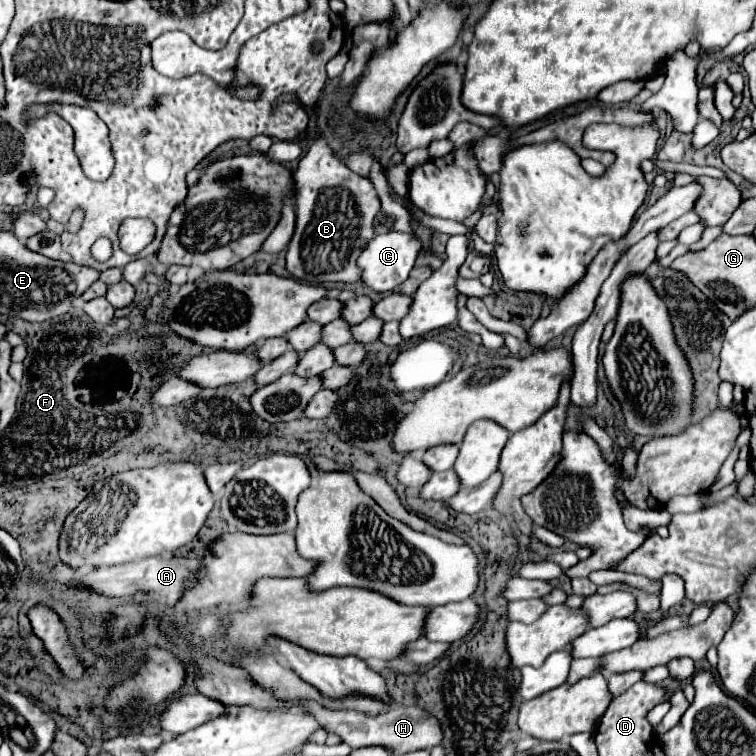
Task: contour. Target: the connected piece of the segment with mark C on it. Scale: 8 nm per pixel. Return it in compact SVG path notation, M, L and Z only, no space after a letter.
M390 230L386 234L374 236L374 240L370 240L368 248L364 248L364 252L358 260L358 266L362 268L362 282L376 292L394 290L396 286L400 286L408 278L410 270L416 264L416 258L418 258L420 250L422 250L422 240L414 232Z

